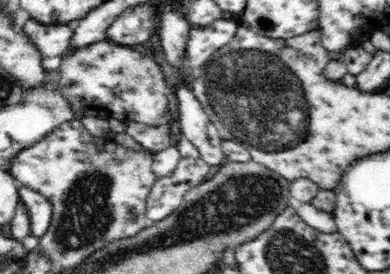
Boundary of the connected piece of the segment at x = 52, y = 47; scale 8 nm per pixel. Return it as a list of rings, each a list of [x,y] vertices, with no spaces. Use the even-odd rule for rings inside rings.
[[[29,19],[24,27],[24,33],[30,44],[39,52],[40,58],[51,59],[66,53],[69,40],[73,33],[73,24],[70,25],[41,25]]]

